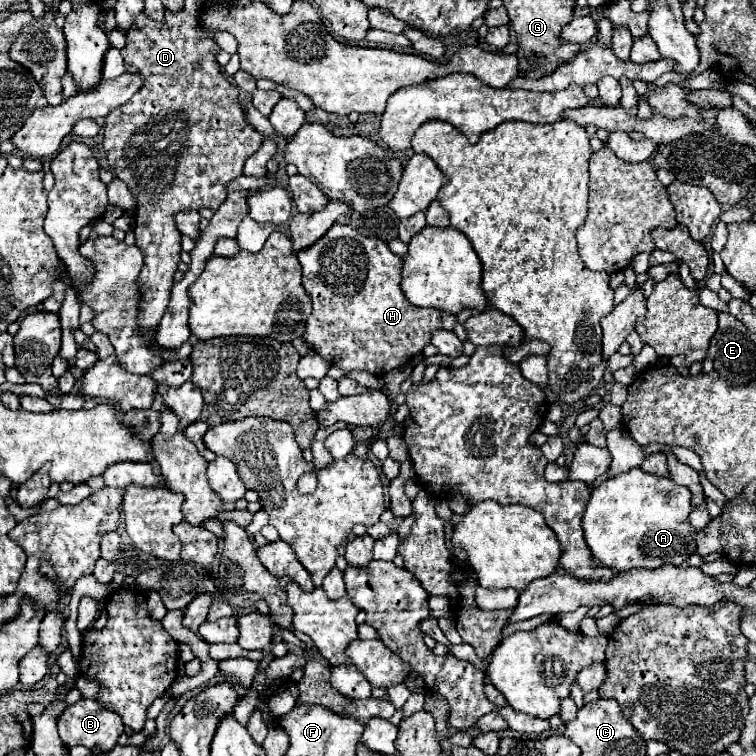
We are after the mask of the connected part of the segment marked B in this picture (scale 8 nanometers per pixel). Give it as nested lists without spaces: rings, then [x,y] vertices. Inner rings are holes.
[[[94,696],[68,706],[58,718],[58,732],[64,746],[86,746],[112,750],[124,732],[120,716],[106,710]]]

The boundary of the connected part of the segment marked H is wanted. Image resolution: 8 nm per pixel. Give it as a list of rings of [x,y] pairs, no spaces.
[[[334,224],[312,248],[300,250],[298,260],[302,264],[302,284],[312,300],[312,314],[306,322],[304,340],[320,354],[328,364],[342,368],[346,374],[352,370],[366,370],[370,374],[382,376],[398,366],[404,366],[412,356],[420,354],[424,346],[430,344],[434,330],[442,328],[442,312],[436,308],[420,308],[406,300],[400,290],[402,258],[390,252],[388,244],[380,238],[362,236],[352,226]]]

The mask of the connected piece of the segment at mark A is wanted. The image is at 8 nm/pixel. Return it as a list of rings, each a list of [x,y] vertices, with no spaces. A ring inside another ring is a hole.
[[[632,468],[616,478],[604,480],[592,490],[582,518],[584,540],[592,552],[592,562],[596,566],[606,566],[614,572],[626,572],[630,568],[660,568],[664,564],[680,566],[688,556],[696,552],[696,544],[692,538],[694,528],[688,522],[690,512],[692,506],[688,488],[678,486],[670,478],[652,476],[646,474],[642,468]]]

